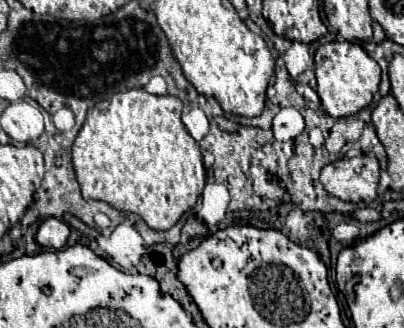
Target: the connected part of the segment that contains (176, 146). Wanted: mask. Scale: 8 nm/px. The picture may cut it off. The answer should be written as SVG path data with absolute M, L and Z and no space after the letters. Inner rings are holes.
M128 89L88 109L86 121L72 145L72 163L84 199L106 201L118 211L138 213L150 229L170 229L182 213L192 209L206 185L200 145L180 121L182 101L174 95L152 95L146 89Z

